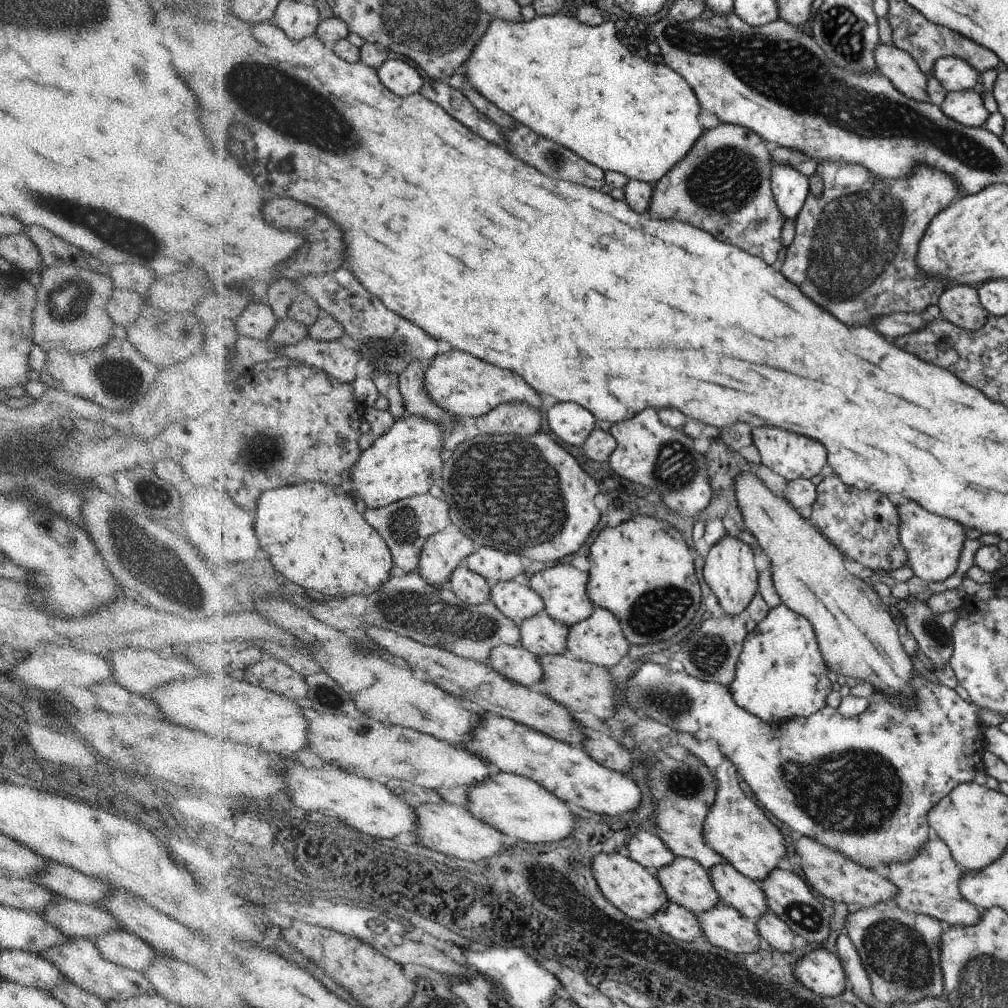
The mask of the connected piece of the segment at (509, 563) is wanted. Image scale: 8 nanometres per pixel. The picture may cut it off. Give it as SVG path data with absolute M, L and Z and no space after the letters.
M476 548L463 564L485 579L494 582L513 581L518 574L525 572L520 557L496 548Z

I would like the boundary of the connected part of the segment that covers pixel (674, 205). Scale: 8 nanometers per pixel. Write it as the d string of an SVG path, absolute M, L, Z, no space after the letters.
M735 124L706 129L691 152L662 180L653 184L648 210L652 218L676 218L704 226L716 238L742 246L752 256L774 264L782 250L784 216L771 187L771 146L759 134Z

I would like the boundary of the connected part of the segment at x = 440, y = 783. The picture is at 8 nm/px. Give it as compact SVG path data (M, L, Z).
M313 707L305 713L310 722L310 750L333 765L369 779L385 783L398 779L430 789L463 786L467 790L487 780L491 772L488 762L473 752L414 728L382 722L366 714L362 718L324 714Z

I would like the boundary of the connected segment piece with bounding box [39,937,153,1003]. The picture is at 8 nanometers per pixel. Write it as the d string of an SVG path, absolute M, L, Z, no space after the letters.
M67 937L66 942L52 946L44 952L40 952L39 955L46 958L48 962L52 962L66 979L95 994L107 1003L110 1000L122 1002L128 998L135 998L138 995L152 992L153 986L141 972L104 960L100 956L94 941L89 939Z

